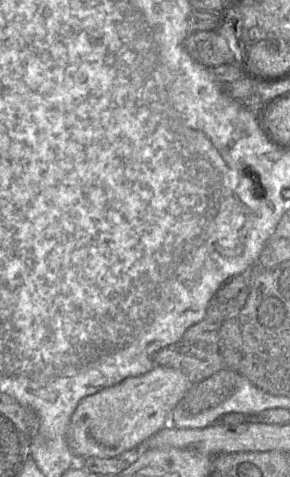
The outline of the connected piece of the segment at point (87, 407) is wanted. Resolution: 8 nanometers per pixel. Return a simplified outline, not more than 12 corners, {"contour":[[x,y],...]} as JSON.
{"contour":[[155,366],[80,400],[71,452],[112,458],[169,425],[193,383]]}

